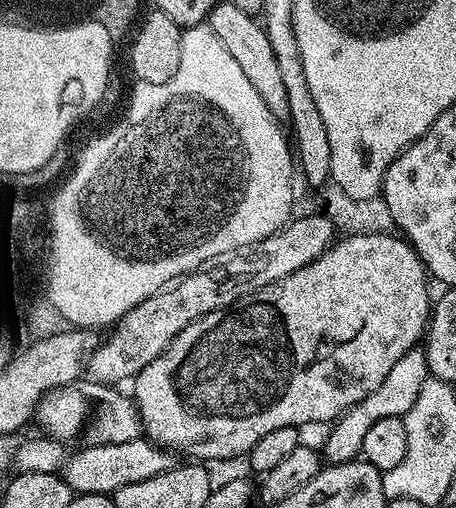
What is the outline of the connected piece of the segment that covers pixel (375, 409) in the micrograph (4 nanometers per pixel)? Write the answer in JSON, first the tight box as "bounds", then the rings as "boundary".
{"bounds":[321,346,428,464],"boundary":[[[422,346],[413,348],[393,369],[389,369],[385,381],[369,393],[360,403],[355,403],[349,410],[344,411],[338,419],[330,424],[331,432],[327,435],[327,440],[321,446],[321,455],[328,464],[348,463],[350,459],[356,458],[362,452],[365,433],[369,433],[369,428],[377,421],[385,417],[402,417],[413,409],[413,401],[417,401],[417,393],[421,393],[421,385],[425,385],[428,379],[427,374],[427,353]]]}

